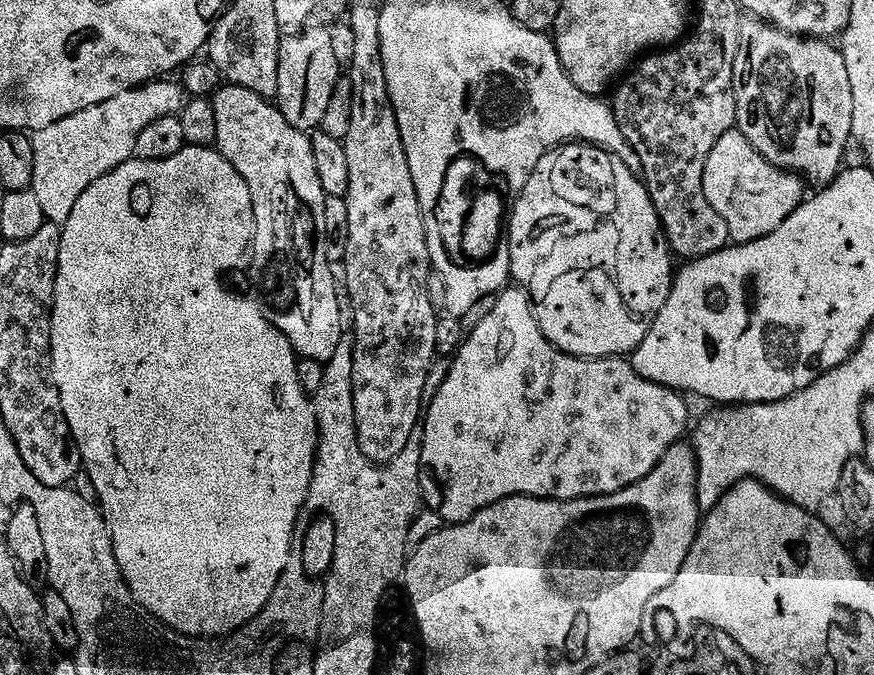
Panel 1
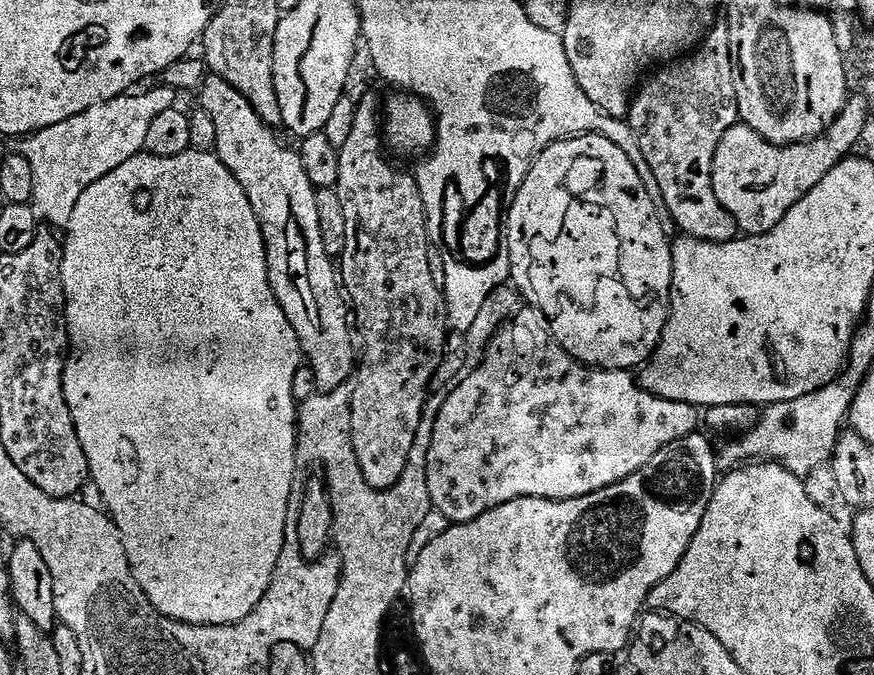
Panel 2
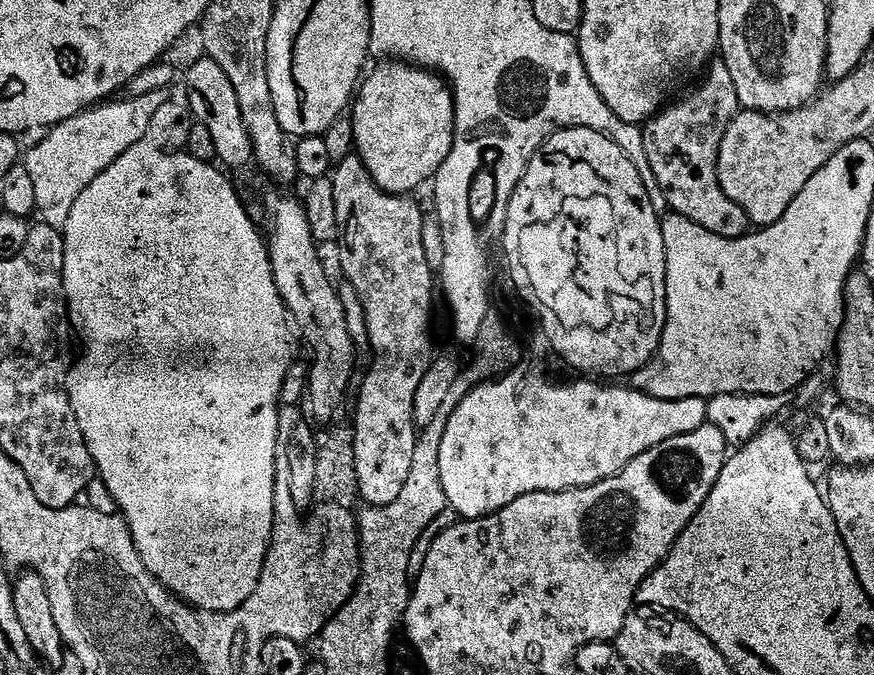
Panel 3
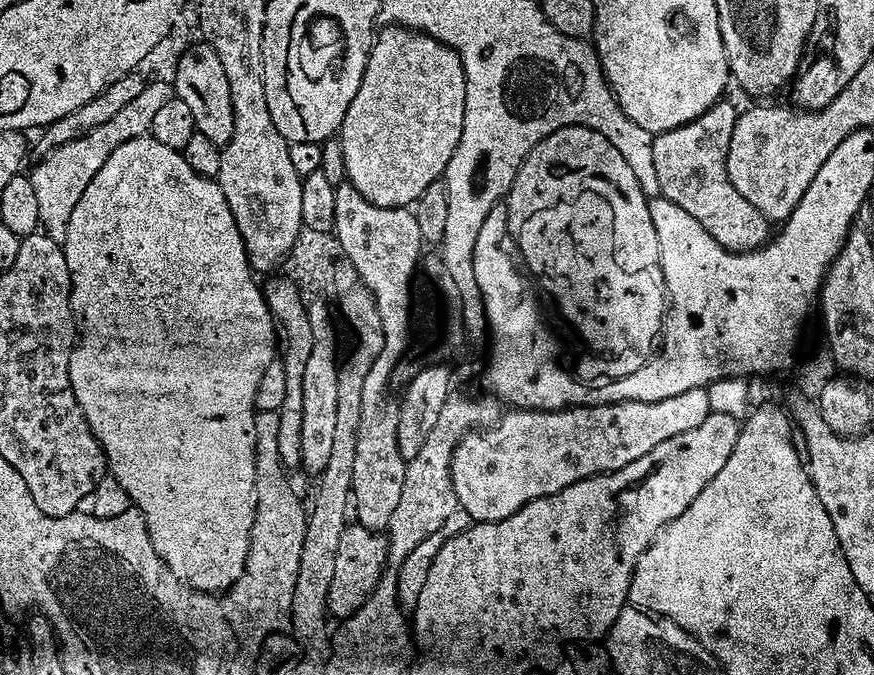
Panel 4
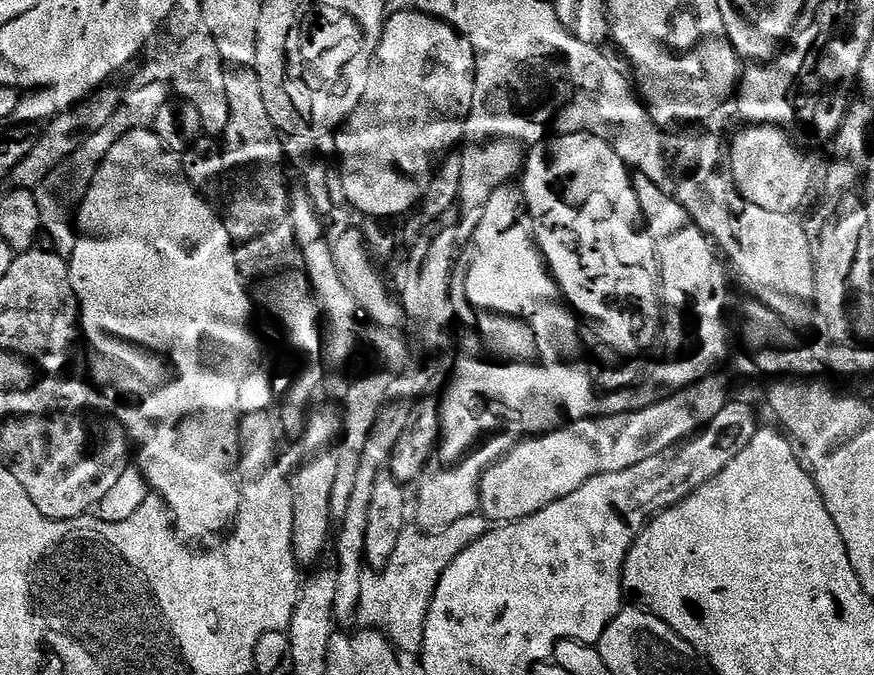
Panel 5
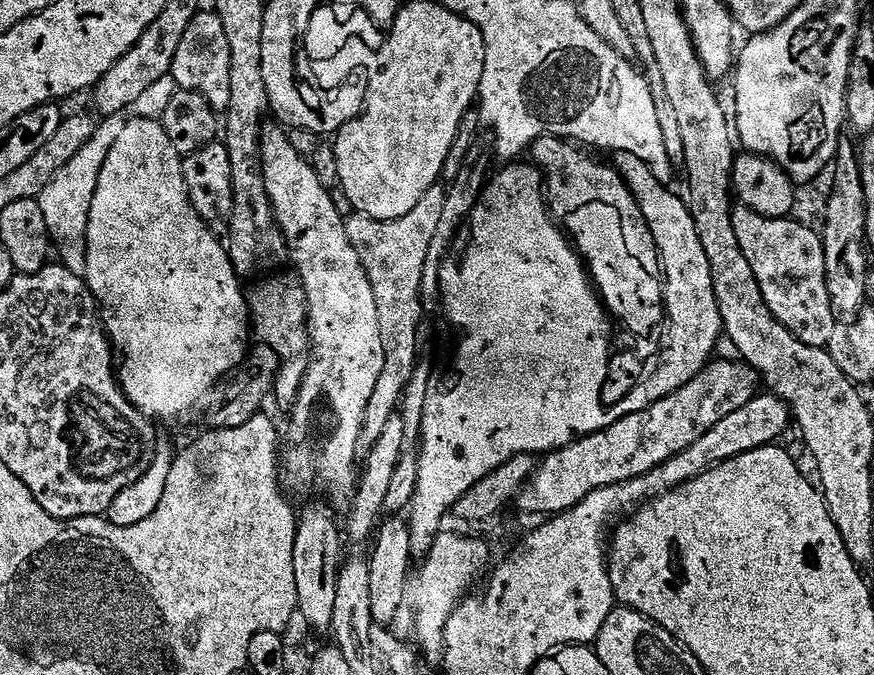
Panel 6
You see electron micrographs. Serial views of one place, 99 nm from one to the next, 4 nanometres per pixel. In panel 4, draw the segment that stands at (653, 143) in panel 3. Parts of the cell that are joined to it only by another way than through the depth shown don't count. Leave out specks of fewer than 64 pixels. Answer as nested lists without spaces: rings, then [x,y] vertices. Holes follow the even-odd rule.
[[[721,102],[711,108],[702,118],[674,130],[670,134],[662,134],[652,141],[654,146],[654,166],[658,170],[658,186],[660,196],[663,199],[674,202],[674,206],[682,206],[690,218],[695,218],[702,227],[706,229],[706,234],[714,238],[726,250],[731,252],[754,252],[758,248],[764,247],[773,235],[773,225],[738,190],[734,190],[734,182],[730,182],[728,173],[728,155],[730,154],[730,142],[734,138],[736,124],[740,120],[741,113],[736,112],[736,108],[729,102]]]

